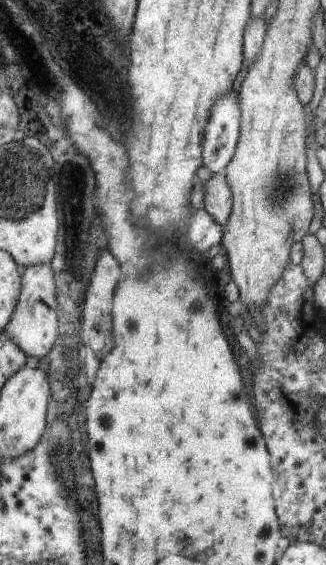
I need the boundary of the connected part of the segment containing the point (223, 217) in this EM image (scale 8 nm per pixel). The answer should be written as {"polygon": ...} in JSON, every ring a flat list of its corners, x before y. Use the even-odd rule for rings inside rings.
{"polygon":[[223,171,216,174,212,173,211,178,205,184,206,195,204,195,204,204,206,209,223,228,225,222,228,222,228,215,233,205,231,190,225,173]]}

